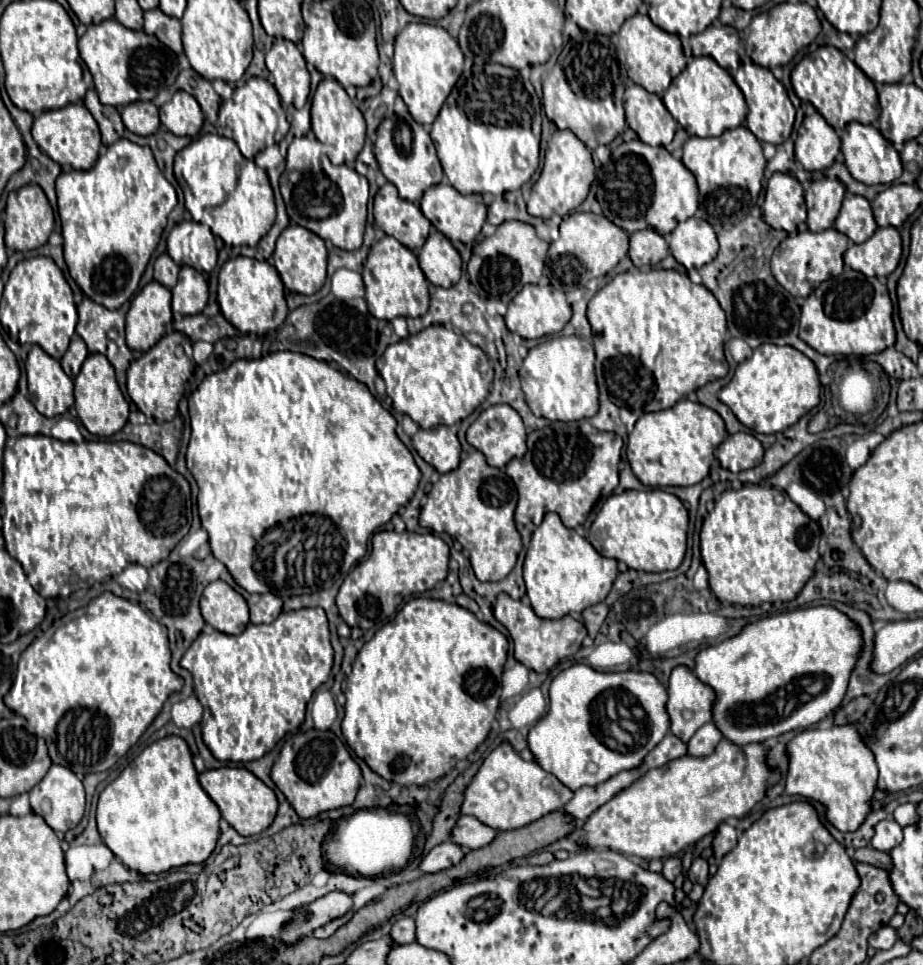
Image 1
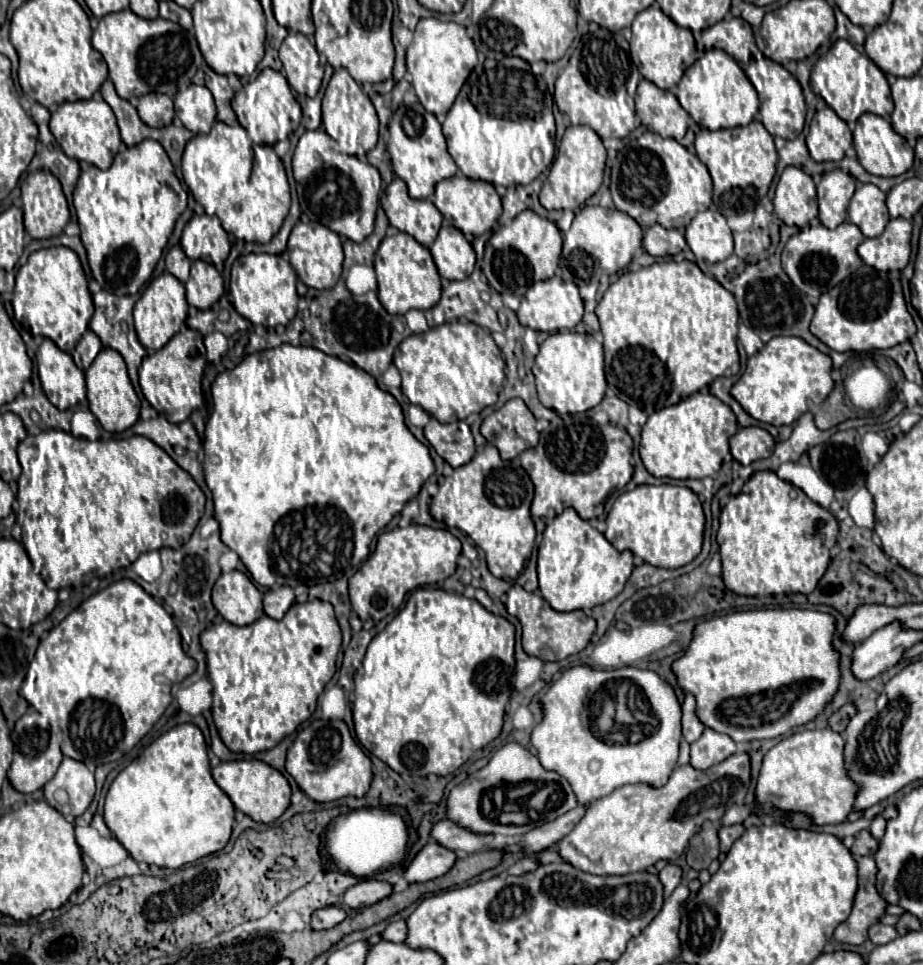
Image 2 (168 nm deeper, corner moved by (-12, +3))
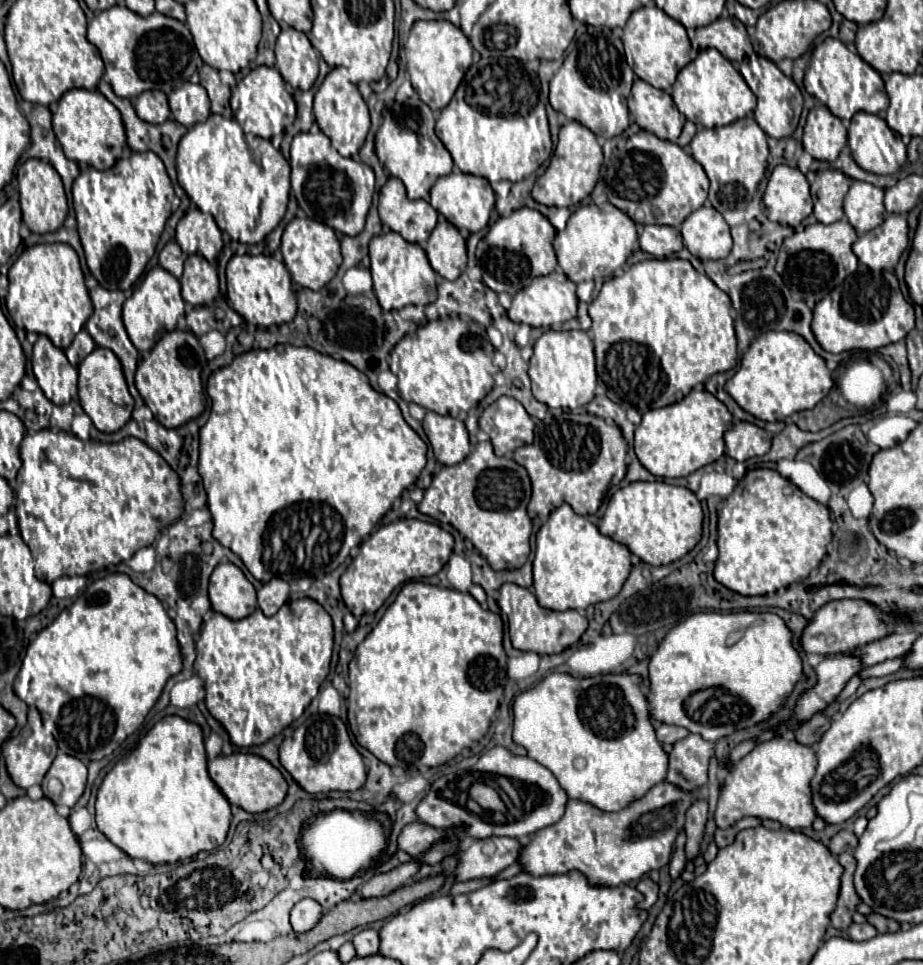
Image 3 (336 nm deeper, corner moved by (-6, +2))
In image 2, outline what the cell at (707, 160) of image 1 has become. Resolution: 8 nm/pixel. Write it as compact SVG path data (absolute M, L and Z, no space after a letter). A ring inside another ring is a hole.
M751 122L747 126L737 126L737 128L729 128L729 130L701 130L697 134L695 140L695 150L697 150L697 158L709 168L711 178L713 178L713 202L719 208L719 212L725 216L723 210L755 210L755 206L759 204L761 198L767 196L767 190L773 182L775 176L775 164L777 164L777 150L773 144L773 136L765 130L765 126L761 122Z

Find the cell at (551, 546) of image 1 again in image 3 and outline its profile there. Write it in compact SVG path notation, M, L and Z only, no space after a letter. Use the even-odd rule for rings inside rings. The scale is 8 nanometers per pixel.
M567 503L551 511L537 533L533 559L533 591L541 607L553 611L587 609L619 595L631 571L631 551L603 535L587 517L577 515Z

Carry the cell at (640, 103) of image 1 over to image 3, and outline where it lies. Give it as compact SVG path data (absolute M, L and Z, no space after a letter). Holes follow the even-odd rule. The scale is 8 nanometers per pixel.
M635 79L629 95L629 111L635 123L659 139L677 141L681 135L685 117L677 111L667 91L649 87L643 79Z

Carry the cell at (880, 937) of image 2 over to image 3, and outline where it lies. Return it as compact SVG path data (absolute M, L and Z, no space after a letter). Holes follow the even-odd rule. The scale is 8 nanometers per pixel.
M851 923L849 929L847 929L847 933L849 933L849 937L851 937L853 941L865 941L865 939L871 939L873 935L877 935L875 927L871 927L869 923L861 923L861 925Z

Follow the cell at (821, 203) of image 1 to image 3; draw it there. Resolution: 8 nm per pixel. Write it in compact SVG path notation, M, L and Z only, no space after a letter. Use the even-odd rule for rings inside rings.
M827 169L817 173L817 179L811 183L813 195L813 215L817 221L829 225L843 217L843 197L849 191L849 177L837 169Z

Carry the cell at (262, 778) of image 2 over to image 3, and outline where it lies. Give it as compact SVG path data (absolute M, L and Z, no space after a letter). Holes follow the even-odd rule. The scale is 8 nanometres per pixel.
M231 753L231 755L219 755L213 761L209 761L209 775L217 783L217 787L223 791L223 795L229 799L229 803L249 811L249 813L263 813L267 809L277 807L287 793L287 781L283 773L273 767L267 759L253 755L253 753Z

